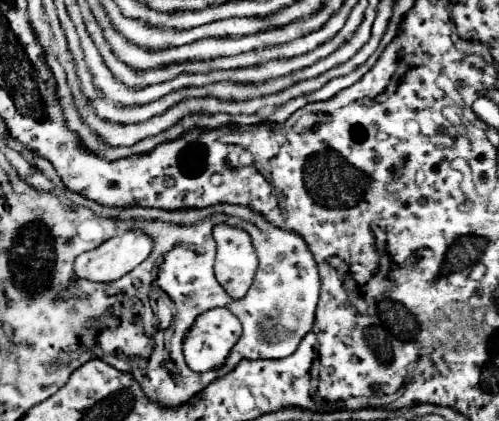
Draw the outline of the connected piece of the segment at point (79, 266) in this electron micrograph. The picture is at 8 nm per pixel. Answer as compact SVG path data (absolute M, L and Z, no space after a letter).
M127 230L127 232L119 234L119 236L113 236L113 238L105 240L97 248L77 256L75 274L79 278L93 280L93 282L113 282L113 280L119 280L121 276L125 276L127 272L131 272L137 264L141 264L151 254L151 250L153 250L151 236L147 236L141 230Z

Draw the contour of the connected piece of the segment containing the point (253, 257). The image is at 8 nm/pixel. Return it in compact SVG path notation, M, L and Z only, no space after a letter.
M215 224L213 238L217 242L215 278L231 298L243 298L257 270L257 254L251 236L237 226Z

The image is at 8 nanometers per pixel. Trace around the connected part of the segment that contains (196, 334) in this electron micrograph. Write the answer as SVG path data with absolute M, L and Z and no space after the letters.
M211 308L203 312L201 316L195 318L191 330L183 338L183 356L187 366L195 372L207 372L223 366L229 350L239 340L239 334L241 334L241 324L227 308Z

